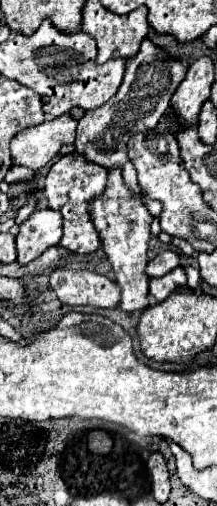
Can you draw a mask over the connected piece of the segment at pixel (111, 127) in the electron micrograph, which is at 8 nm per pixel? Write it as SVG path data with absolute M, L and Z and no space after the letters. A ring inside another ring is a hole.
M148 37L142 41L138 53L126 61L126 73L116 95L102 107L84 111L78 121L76 133L76 153L84 155L88 161L98 163L106 169L122 169L128 159L128 141L136 133L146 133L156 127L156 123L170 109L172 95L186 77L188 63L174 59L164 47L154 45Z

